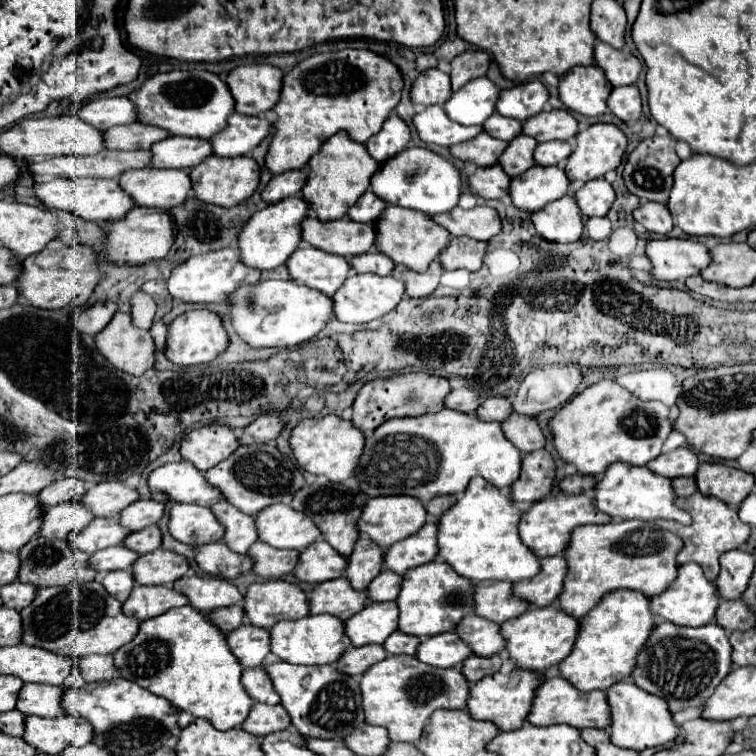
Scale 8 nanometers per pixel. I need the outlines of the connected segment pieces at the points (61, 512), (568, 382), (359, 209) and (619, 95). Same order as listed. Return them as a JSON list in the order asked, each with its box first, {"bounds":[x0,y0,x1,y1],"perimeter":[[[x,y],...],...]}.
[{"bounds":[40,503,94,539],"perimeter":[[[62,503],[44,511],[44,523],[40,529],[42,537],[60,537],[66,539],[70,533],[86,529],[94,519],[94,513],[82,503]]]},{"bounds":[514,365,582,415],"perimeter":[[[548,365],[530,371],[516,397],[514,411],[522,415],[540,415],[550,409],[560,409],[570,401],[582,383],[582,371],[576,365]]]},{"bounds":[348,189,386,223],"perimeter":[[[368,189],[358,199],[358,203],[348,209],[348,217],[358,223],[374,223],[384,207],[386,207],[386,203],[382,203],[378,197],[374,197],[374,193]]]},{"bounds":[608,85,642,123],"perimeter":[[[636,85],[630,87],[614,87],[608,97],[608,109],[624,123],[640,119],[642,101]]]}]

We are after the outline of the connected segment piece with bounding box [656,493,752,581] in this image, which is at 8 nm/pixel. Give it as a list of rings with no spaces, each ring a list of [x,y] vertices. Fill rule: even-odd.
[[[694,493],[690,497],[680,497],[676,501],[678,501],[680,509],[690,511],[690,515],[694,517],[692,525],[686,527],[686,525],[680,525],[678,521],[666,521],[666,519],[656,519],[656,525],[662,527],[662,529],[670,529],[672,533],[678,533],[678,537],[682,537],[684,549],[676,557],[676,561],[680,565],[694,561],[694,563],[698,563],[702,567],[702,571],[706,573],[706,577],[710,581],[716,581],[718,573],[720,573],[718,557],[722,553],[726,553],[726,551],[738,549],[742,543],[746,543],[748,537],[750,537],[750,533],[752,533],[752,527],[746,525],[746,523],[742,523],[738,519],[738,509],[732,509],[730,505],[726,505],[724,501],[720,501],[716,497]]]

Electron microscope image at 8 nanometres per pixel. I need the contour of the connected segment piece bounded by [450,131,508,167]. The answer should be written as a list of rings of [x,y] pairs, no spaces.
[[[482,131],[478,137],[474,137],[470,141],[452,145],[450,155],[460,161],[470,161],[478,167],[490,167],[498,161],[498,157],[506,149],[506,145],[508,145],[506,141],[498,141],[498,139],[490,137],[486,131]]]

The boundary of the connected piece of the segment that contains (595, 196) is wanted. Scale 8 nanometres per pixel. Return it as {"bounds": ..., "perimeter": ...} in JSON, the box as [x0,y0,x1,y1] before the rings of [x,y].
{"bounds":[574,179,614,217],"perimeter":[[[594,179],[578,189],[574,197],[584,217],[604,217],[614,203],[614,189],[604,179]]]}

